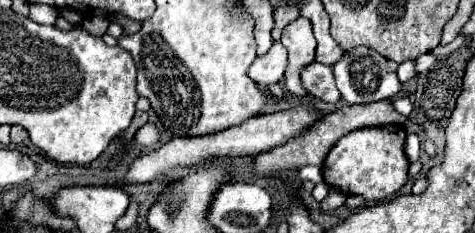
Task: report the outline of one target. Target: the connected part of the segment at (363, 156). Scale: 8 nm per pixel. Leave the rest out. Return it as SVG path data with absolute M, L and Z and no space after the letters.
M401 124L359 128L343 136L323 164L323 178L343 194L357 194L365 200L385 200L395 196L409 182L409 160L405 156L407 132Z

